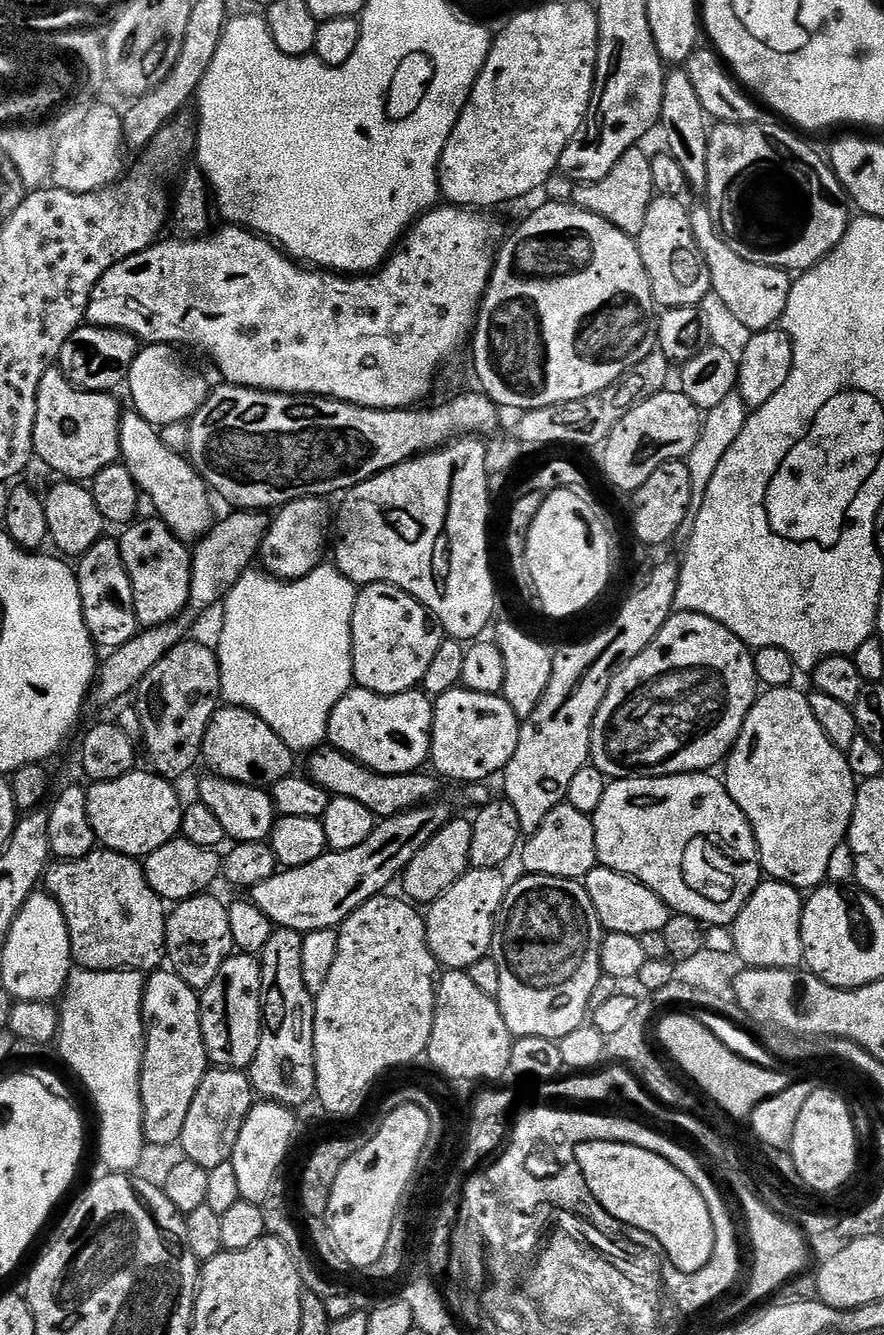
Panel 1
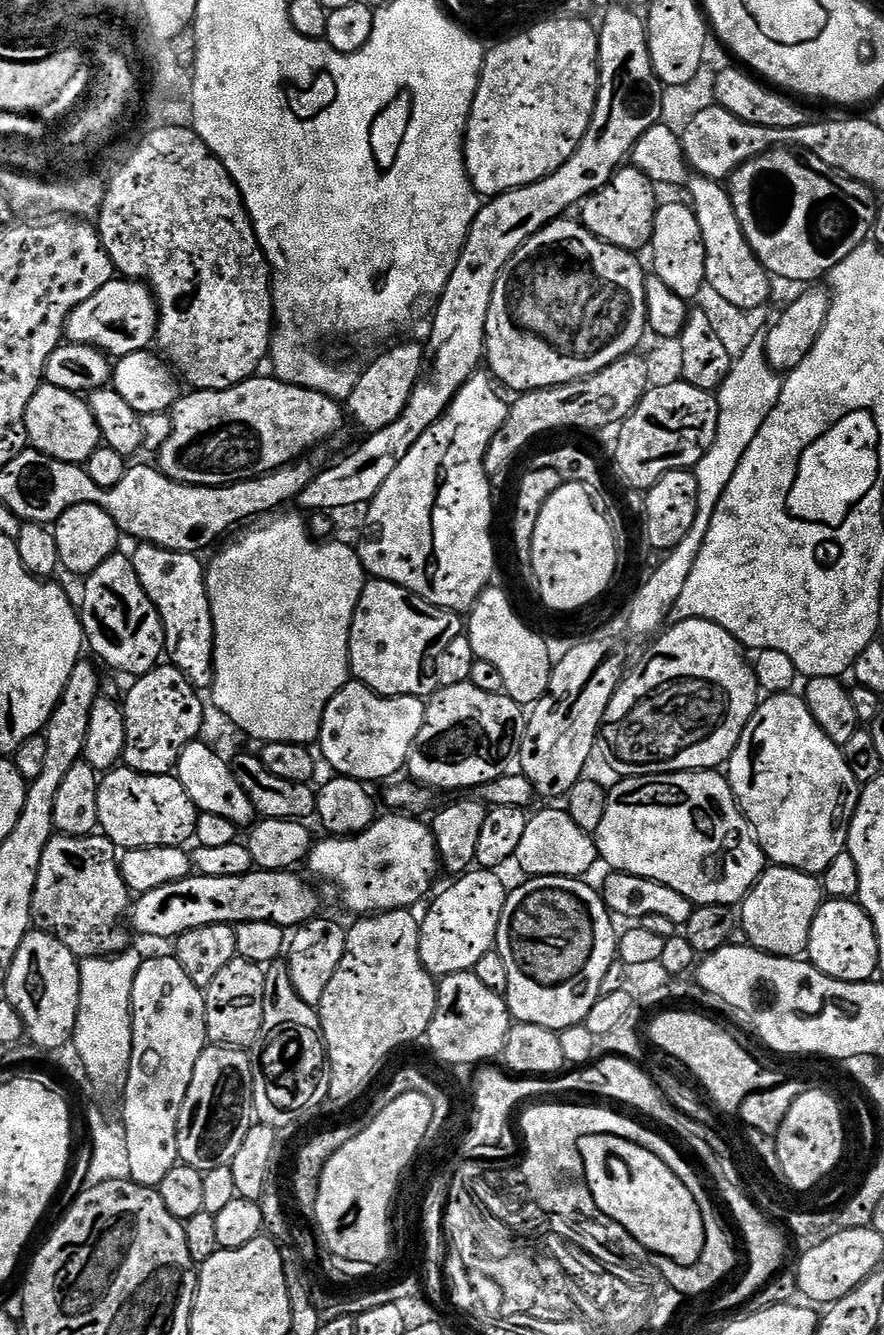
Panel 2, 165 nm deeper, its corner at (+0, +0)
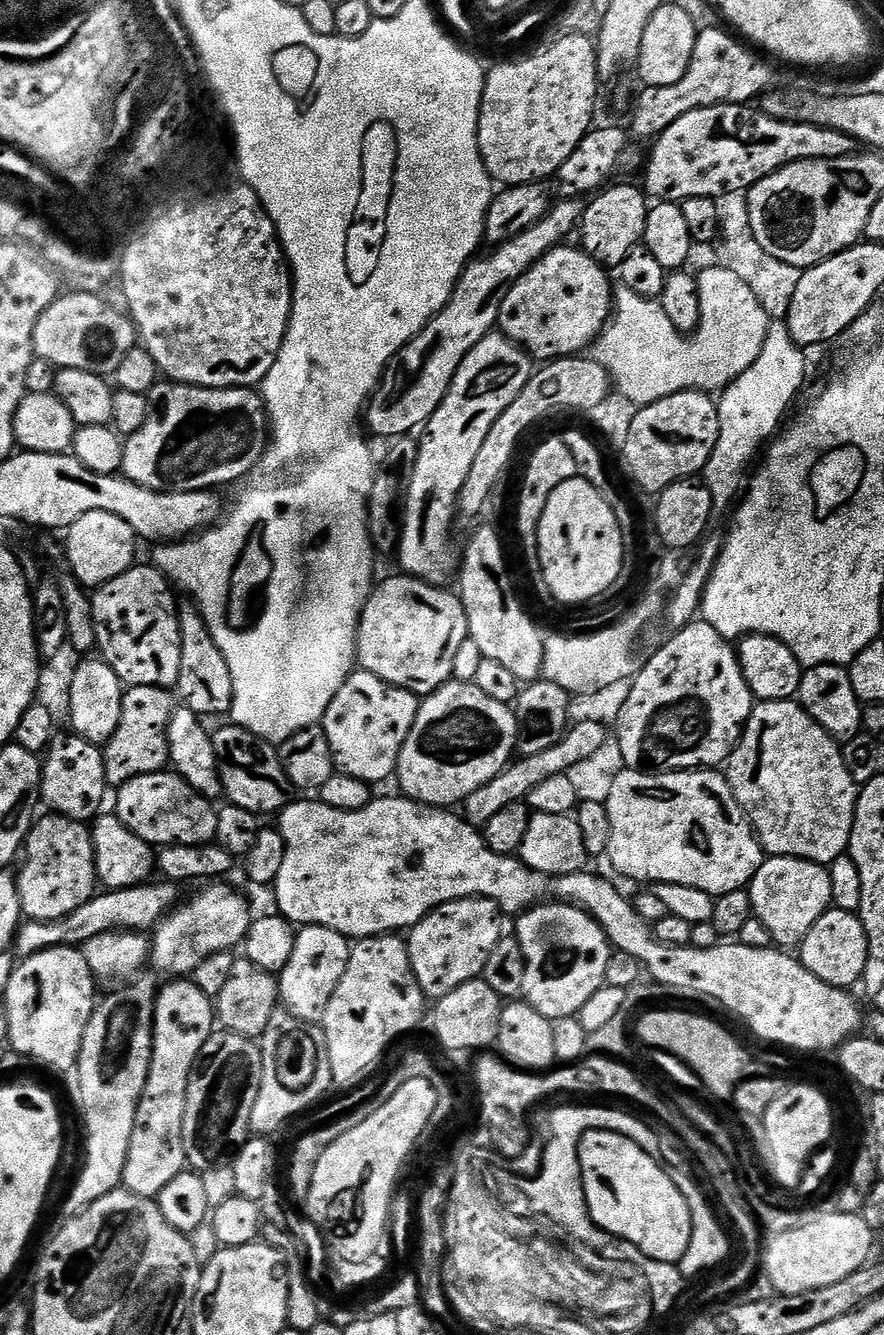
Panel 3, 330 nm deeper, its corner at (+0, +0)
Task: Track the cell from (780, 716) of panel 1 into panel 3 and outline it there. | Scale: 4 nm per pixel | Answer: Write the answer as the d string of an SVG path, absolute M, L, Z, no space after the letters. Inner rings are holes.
M795 699L761 700L753 707L744 735L726 761L726 775L734 798L769 857L793 856L827 866L847 853L858 786L846 770L841 745Z

